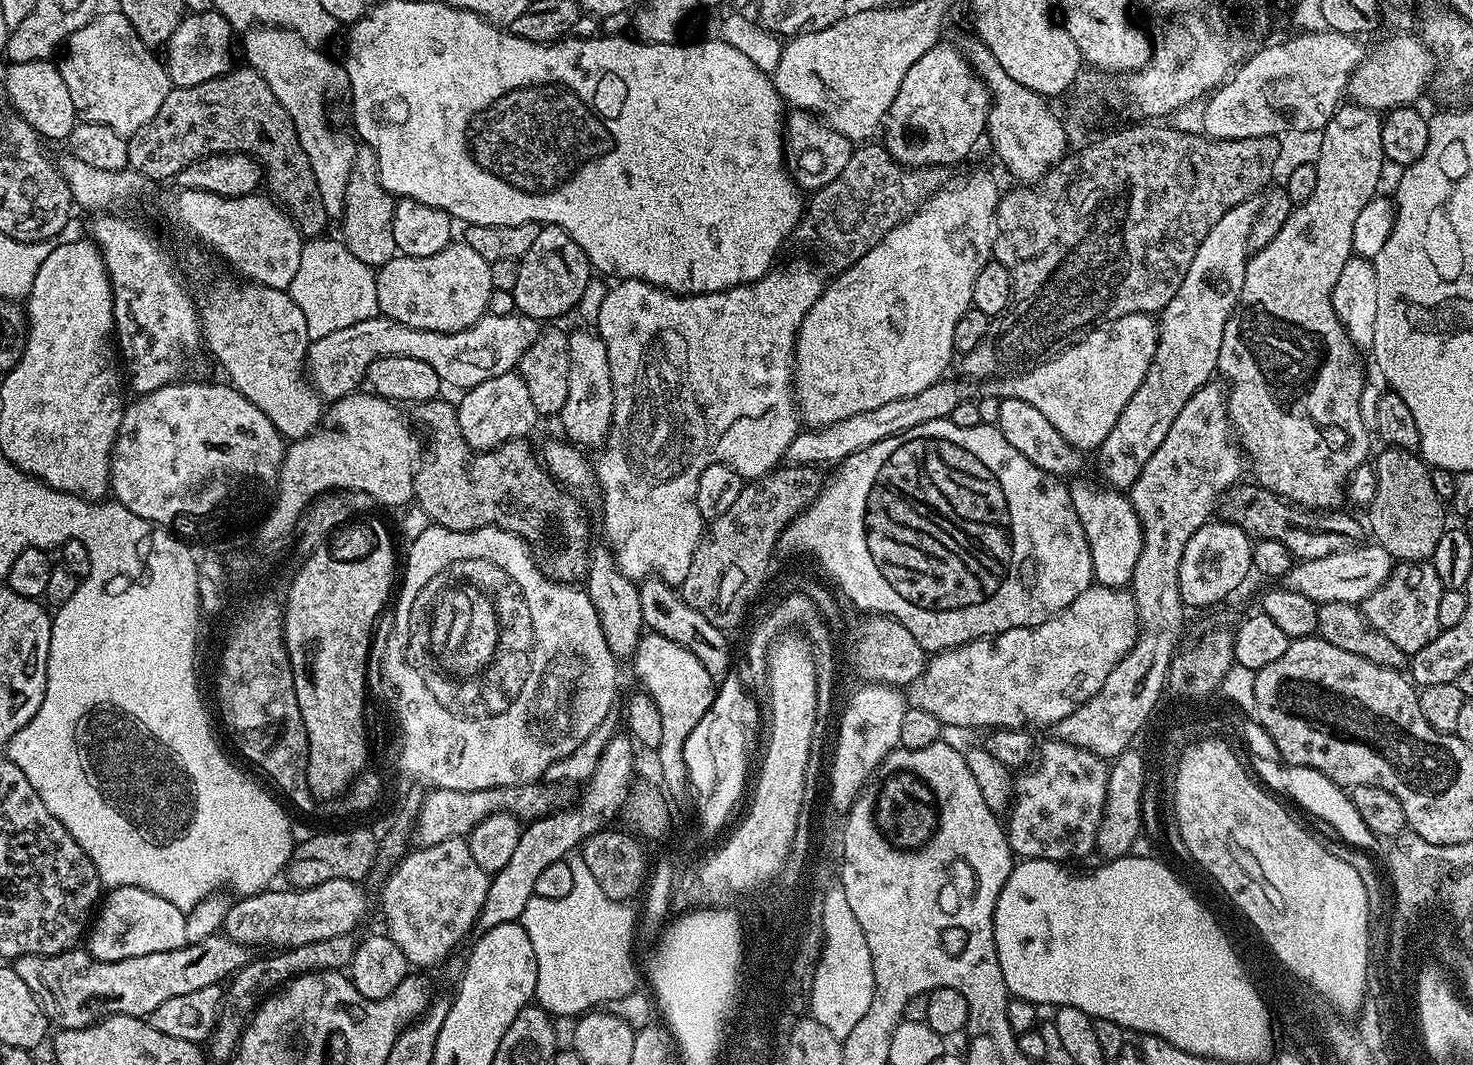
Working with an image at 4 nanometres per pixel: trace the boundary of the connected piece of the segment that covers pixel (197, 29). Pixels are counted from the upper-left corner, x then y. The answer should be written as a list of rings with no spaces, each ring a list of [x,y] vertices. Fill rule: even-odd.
[[[215,10],[209,12],[188,12],[182,18],[182,22],[178,22],[178,30],[174,30],[174,34],[170,34],[167,44],[162,48],[162,63],[166,71],[168,71],[168,80],[173,88],[193,88],[194,86],[202,86],[202,82],[210,82],[219,76],[225,76],[233,67],[232,61],[232,35],[234,29],[229,20]]]

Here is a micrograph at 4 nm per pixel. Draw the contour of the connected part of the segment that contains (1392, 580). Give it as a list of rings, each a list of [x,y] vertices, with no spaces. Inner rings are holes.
[[[1400,562],[1393,567],[1388,581],[1364,599],[1362,611],[1374,630],[1386,634],[1386,638],[1390,638],[1398,650],[1411,654],[1422,650],[1422,646],[1426,646],[1442,631],[1438,622],[1441,591],[1440,579],[1433,564]]]

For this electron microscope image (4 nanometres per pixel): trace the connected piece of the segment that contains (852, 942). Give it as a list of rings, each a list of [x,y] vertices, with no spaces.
[[[839,882],[831,885],[824,921],[826,938],[813,974],[810,1016],[822,1022],[830,1034],[843,1038],[858,1026],[858,1018],[870,1010],[870,998],[874,998],[874,966],[870,946],[866,946],[866,934],[862,934],[862,926],[858,926],[858,918],[854,918],[854,910],[850,910],[850,901],[846,899],[846,890]]]

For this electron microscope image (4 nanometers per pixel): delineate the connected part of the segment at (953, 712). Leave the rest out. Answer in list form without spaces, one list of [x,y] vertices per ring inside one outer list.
[[[1093,586],[1087,588],[1070,606],[1066,606],[1057,616],[1051,616],[1045,624],[1039,624],[1036,628],[1015,628],[1006,630],[997,636],[985,636],[983,640],[972,640],[969,644],[964,644],[961,648],[950,648],[946,652],[935,653],[925,663],[924,672],[907,689],[906,696],[910,701],[911,707],[926,710],[926,714],[934,714],[941,725],[952,728],[988,728],[984,730],[999,730],[1001,728],[1027,729],[1028,724],[1048,724],[1054,726],[1062,718],[1074,714],[1078,706],[1082,706],[1098,690],[1102,690],[1102,682],[1106,682],[1106,677],[1110,675],[1110,670],[1118,666],[1118,662],[1136,644],[1136,638],[1140,631],[1140,621],[1136,614],[1136,597],[1131,591],[1124,588],[1106,588]]]

